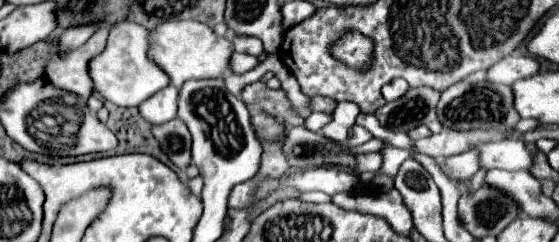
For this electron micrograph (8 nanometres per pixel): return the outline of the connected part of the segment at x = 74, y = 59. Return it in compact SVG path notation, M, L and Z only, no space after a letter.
M99 27L87 43L67 53L65 59L59 57L57 43L51 43L53 59L45 69L45 77L55 87L89 99L93 93L93 79L89 77L89 61L97 57L101 49L105 49L105 43L107 43L107 27Z

